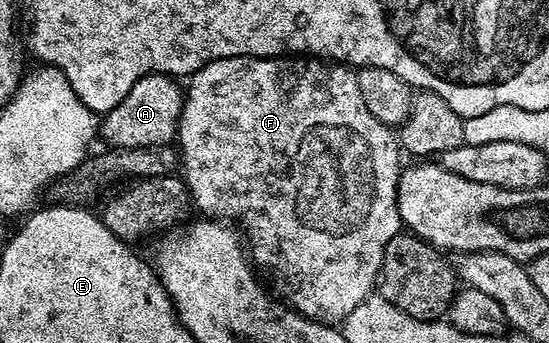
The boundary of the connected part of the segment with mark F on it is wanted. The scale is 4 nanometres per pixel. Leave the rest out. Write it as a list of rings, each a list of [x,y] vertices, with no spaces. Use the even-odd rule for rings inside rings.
[[[308,54],[231,56],[212,60],[192,73],[190,83],[192,85],[187,85],[184,108],[180,112],[178,145],[180,144],[181,150],[184,151],[182,179],[188,186],[191,203],[195,207],[197,204],[204,211],[201,213],[205,217],[227,218],[229,221],[237,220],[232,221],[237,225],[244,224],[242,236],[255,271],[287,307],[298,315],[305,316],[308,320],[316,320],[320,324],[343,325],[344,319],[354,314],[354,309],[367,296],[373,295],[378,284],[386,242],[390,242],[390,238],[402,231],[396,197],[396,187],[402,171],[402,148],[398,143],[397,133],[389,125],[378,122],[378,118],[374,118],[370,110],[366,110],[366,102],[362,102],[362,93],[358,91],[356,72],[351,67],[323,58],[313,58]]]

